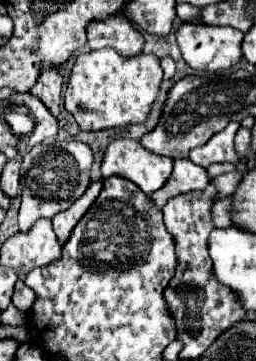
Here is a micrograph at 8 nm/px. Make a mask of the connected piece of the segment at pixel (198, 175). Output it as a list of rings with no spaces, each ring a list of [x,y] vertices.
[[[182,159],[182,161],[174,161],[174,171],[170,175],[170,179],[166,181],[166,185],[152,193],[150,199],[162,209],[166,205],[168,199],[182,195],[182,193],[190,193],[196,189],[204,189],[210,183],[206,169],[194,165],[190,159]]]

